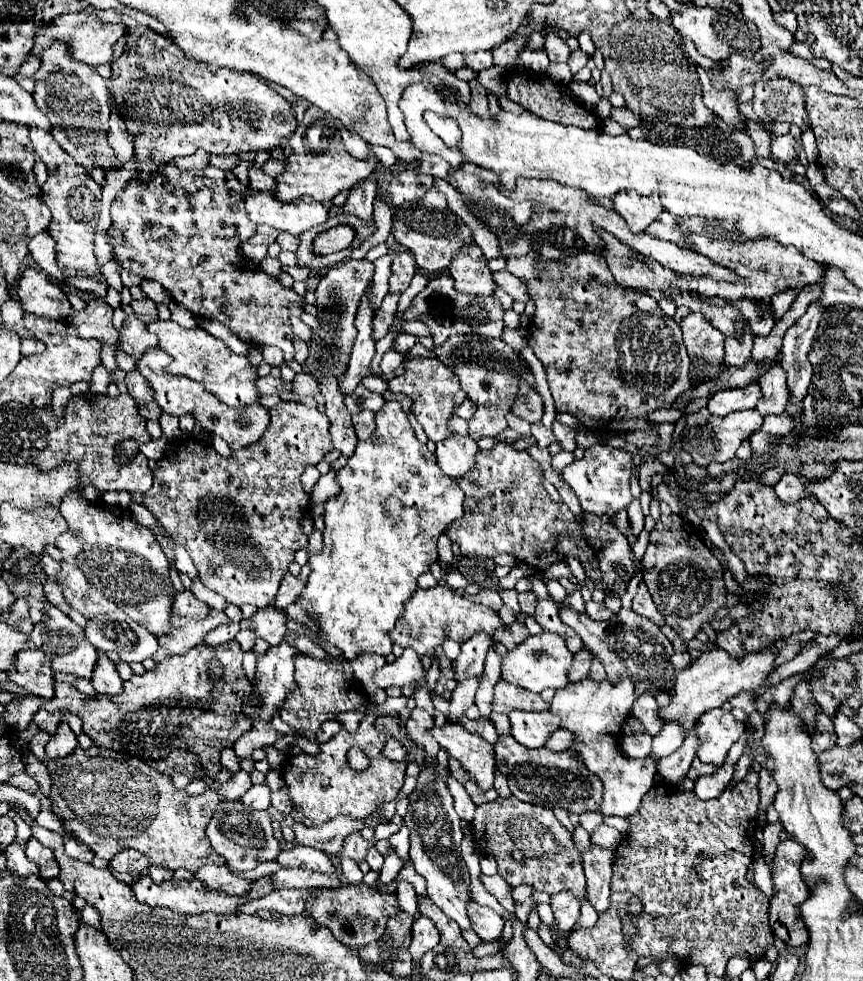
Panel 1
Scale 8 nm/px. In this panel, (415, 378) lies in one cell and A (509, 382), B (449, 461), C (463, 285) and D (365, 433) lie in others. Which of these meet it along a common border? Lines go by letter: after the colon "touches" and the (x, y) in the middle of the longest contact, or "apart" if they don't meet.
A: touches (456, 376)
B: touches (444, 439)
C: apart
D: apart

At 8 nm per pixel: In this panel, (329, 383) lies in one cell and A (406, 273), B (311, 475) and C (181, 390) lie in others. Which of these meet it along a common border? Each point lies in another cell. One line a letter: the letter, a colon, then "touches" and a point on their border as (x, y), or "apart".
A: apart
B: apart
C: apart

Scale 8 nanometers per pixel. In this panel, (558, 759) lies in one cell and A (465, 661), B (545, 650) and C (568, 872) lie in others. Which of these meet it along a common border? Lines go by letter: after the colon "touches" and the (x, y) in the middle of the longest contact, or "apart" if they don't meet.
A: apart
B: apart
C: touches (530, 802)

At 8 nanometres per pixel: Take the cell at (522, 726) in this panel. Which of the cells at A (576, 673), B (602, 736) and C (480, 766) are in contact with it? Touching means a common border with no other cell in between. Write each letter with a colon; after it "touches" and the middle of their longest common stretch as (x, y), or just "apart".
A: apart
B: touches (556, 715)
C: apart

